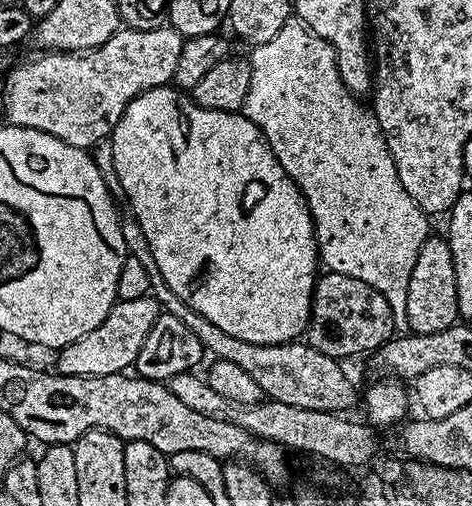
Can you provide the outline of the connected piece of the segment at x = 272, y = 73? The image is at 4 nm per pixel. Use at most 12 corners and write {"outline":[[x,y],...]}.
{"outline":[[291,18],[243,114],[309,203],[320,263],[408,329],[431,234],[332,46]]}

